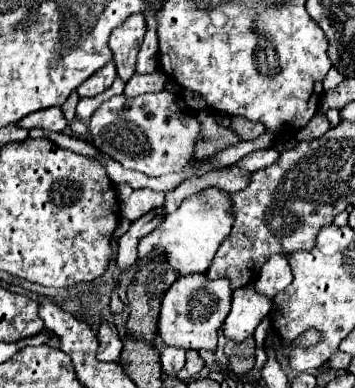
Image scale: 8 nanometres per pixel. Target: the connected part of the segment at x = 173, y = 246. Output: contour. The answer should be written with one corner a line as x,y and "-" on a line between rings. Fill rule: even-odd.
206,187
182,201
182,205
172,213
166,215
166,219
150,233
146,235
138,245
138,255
150,253
154,247
164,251
168,255
170,265
180,273
204,273
208,265
212,263
218,247
222,241
230,235
230,229
234,225
234,217
230,211
230,205
218,199
218,195
226,195
220,187

